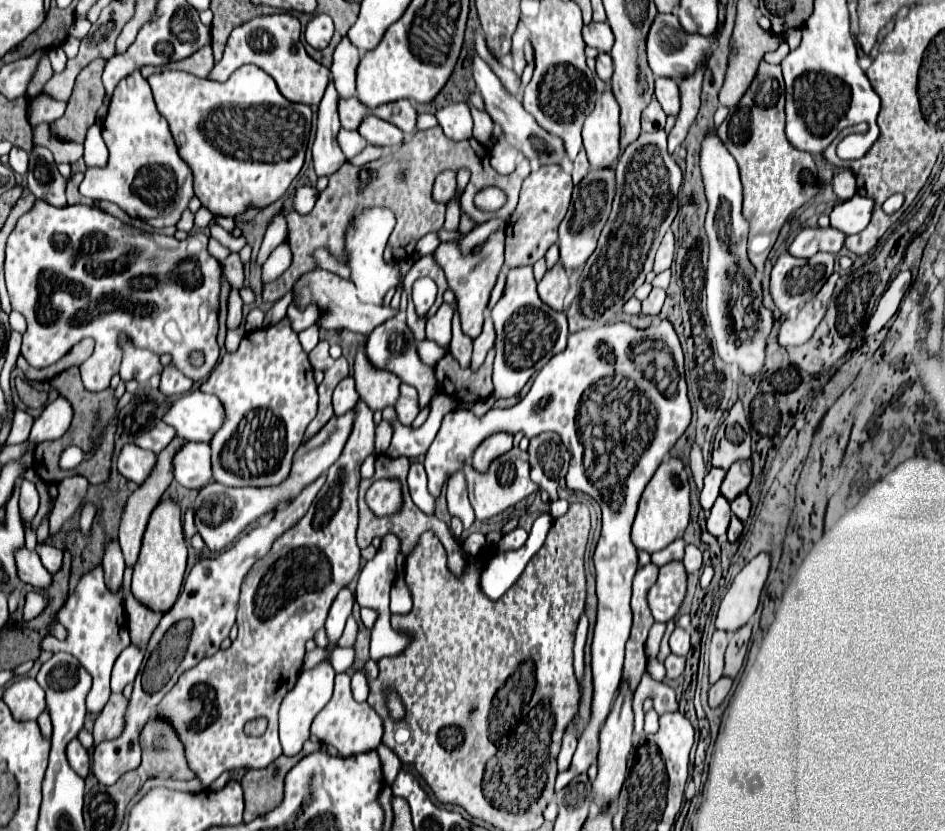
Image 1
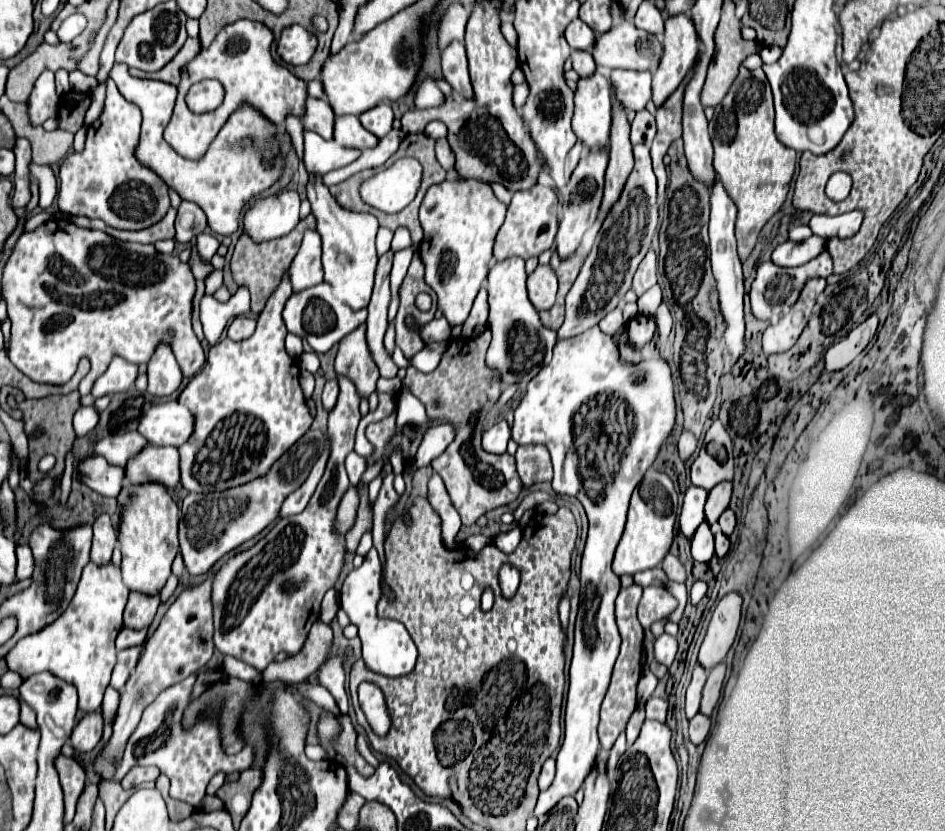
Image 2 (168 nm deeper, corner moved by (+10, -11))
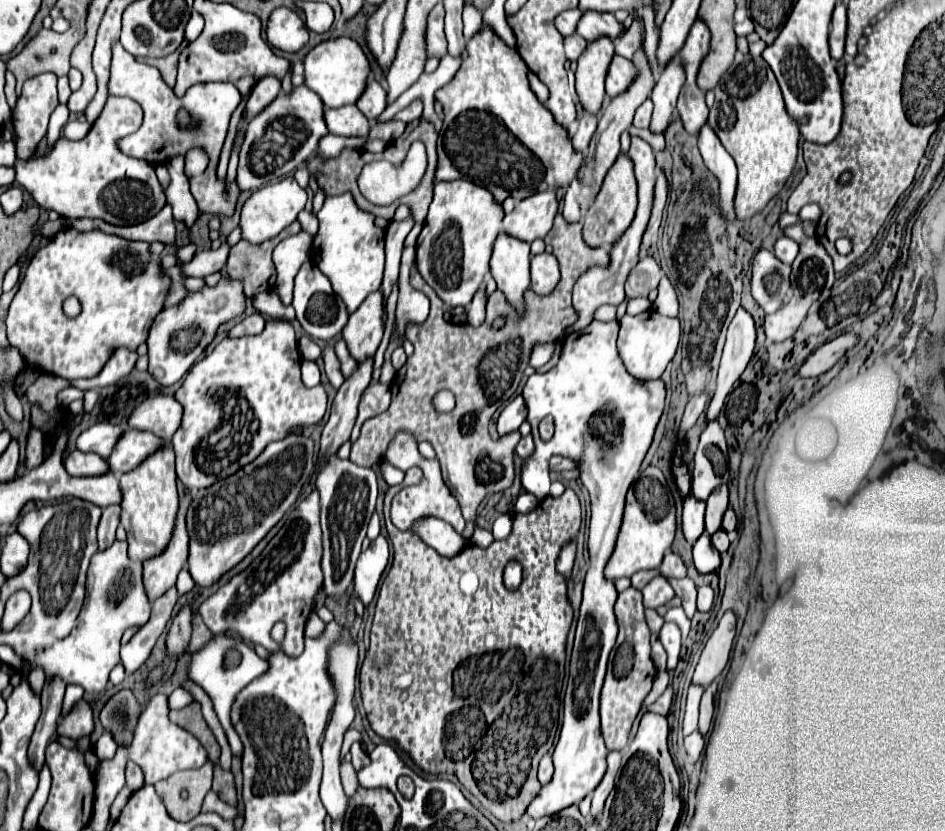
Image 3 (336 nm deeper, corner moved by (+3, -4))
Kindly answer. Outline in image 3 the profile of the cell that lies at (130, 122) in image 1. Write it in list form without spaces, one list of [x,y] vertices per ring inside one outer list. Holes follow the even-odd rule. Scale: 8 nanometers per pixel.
[[[110,95],[100,117],[94,121],[90,133],[80,141],[70,141],[66,137],[60,137],[52,151],[48,151],[40,159],[28,159],[28,161],[16,161],[16,183],[24,187],[28,193],[32,193],[34,201],[46,209],[58,211],[62,217],[102,217],[108,223],[114,225],[136,225],[150,217],[154,217],[164,205],[166,195],[164,187],[160,185],[154,167],[146,161],[134,159],[124,155],[118,149],[118,139],[126,137],[130,133],[136,133],[142,125],[142,107],[136,101],[130,101],[128,97],[114,97]]]

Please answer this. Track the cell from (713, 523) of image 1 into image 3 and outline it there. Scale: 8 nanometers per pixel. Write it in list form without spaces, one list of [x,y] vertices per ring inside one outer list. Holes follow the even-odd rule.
[[[702,533],[702,537],[694,543],[694,565],[698,573],[712,573],[720,565],[720,553],[710,545],[710,535]]]

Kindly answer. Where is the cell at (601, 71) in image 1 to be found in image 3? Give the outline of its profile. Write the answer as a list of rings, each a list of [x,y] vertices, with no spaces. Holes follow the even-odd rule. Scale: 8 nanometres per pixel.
[[[570,35],[564,39],[564,47],[566,47],[566,57],[570,61],[576,61],[582,55],[582,49],[586,49],[586,39],[578,37],[578,35]]]

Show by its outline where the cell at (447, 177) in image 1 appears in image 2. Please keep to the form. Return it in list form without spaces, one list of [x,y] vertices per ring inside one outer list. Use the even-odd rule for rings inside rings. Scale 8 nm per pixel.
[[[443,180],[427,190],[419,220],[425,232],[419,246],[425,264],[425,282],[435,290],[437,304],[451,326],[463,324],[469,316],[473,300],[487,278],[493,258],[493,242],[505,220],[505,210],[491,186],[479,180]]]

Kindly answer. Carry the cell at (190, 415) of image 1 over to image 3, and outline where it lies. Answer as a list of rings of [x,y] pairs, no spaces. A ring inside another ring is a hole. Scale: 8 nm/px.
[[[172,395],[148,397],[130,413],[128,425],[140,431],[150,431],[164,441],[172,441],[172,435],[182,423],[182,405]]]

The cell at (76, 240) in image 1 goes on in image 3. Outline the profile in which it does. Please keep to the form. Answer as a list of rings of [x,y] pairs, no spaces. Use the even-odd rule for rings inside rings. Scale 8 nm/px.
[[[62,227],[52,239],[48,245],[44,245],[32,259],[28,271],[26,271],[26,277],[22,281],[22,287],[20,291],[14,295],[14,301],[10,305],[10,311],[8,311],[8,317],[6,317],[6,327],[8,327],[8,339],[10,343],[22,353],[22,355],[28,355],[30,359],[30,365],[42,373],[54,373],[58,377],[64,377],[64,379],[88,379],[88,377],[94,377],[102,371],[102,367],[106,365],[106,361],[114,355],[116,349],[120,347],[126,347],[130,351],[136,351],[138,345],[146,343],[146,337],[148,337],[148,331],[150,331],[150,325],[154,321],[154,317],[164,309],[164,301],[168,299],[168,293],[170,293],[170,287],[172,287],[172,279],[166,275],[166,271],[160,267],[160,259],[152,259],[150,255],[150,243],[146,241],[126,241],[122,237],[114,237],[114,235],[108,235],[108,233],[102,233],[100,229],[92,229],[90,233],[82,233],[74,227]],[[68,297],[76,297],[82,305],[82,311],[78,317],[68,317],[62,309],[62,303],[68,299]]]

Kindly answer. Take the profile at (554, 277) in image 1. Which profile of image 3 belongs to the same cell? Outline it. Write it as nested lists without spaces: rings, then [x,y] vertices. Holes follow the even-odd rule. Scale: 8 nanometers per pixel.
[[[542,253],[532,257],[532,291],[538,295],[548,295],[560,281],[558,259],[554,255]]]

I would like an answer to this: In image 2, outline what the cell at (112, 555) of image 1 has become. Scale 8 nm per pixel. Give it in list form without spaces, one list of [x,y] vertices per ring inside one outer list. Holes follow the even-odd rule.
[[[101,514],[93,524],[93,548],[91,560],[97,564],[107,564],[111,560],[113,548],[117,542],[117,534],[109,514]]]

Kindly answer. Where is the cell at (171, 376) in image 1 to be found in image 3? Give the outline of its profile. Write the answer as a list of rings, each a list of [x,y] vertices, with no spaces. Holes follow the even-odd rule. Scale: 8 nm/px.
[[[222,279],[216,287],[204,287],[202,291],[190,293],[180,305],[164,309],[154,319],[150,337],[148,337],[148,357],[150,357],[148,371],[150,371],[150,375],[160,385],[174,385],[176,381],[180,381],[188,373],[188,369],[196,363],[202,349],[206,349],[208,343],[214,339],[218,325],[238,317],[242,311],[244,311],[244,291],[242,291],[242,283],[234,281],[234,279]],[[182,329],[202,329],[202,341],[198,341],[198,345],[190,353],[178,353],[172,349],[174,333],[178,333]]]

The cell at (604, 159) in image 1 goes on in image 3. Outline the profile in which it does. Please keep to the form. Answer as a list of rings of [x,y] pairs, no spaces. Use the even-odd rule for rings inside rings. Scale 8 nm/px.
[[[606,37],[588,43],[588,49],[578,59],[576,93],[584,111],[602,115],[606,103],[606,67],[614,57],[614,43]]]

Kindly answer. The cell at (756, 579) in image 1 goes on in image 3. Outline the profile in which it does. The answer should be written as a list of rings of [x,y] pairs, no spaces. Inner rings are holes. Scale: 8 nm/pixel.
[[[726,611],[700,655],[700,661],[696,665],[694,679],[692,679],[694,683],[706,687],[724,671],[732,651],[734,635],[736,635],[736,615],[734,611]]]

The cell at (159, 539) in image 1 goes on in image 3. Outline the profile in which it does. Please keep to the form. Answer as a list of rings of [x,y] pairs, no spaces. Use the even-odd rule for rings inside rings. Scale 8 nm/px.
[[[170,445],[166,449],[160,449],[158,453],[150,455],[142,465],[138,465],[134,471],[124,473],[120,477],[120,489],[122,489],[122,527],[128,535],[128,553],[132,561],[148,561],[150,557],[158,557],[162,549],[166,549],[172,533],[174,533],[174,521],[178,517],[178,489],[176,489],[176,469],[174,469],[174,451]]]

